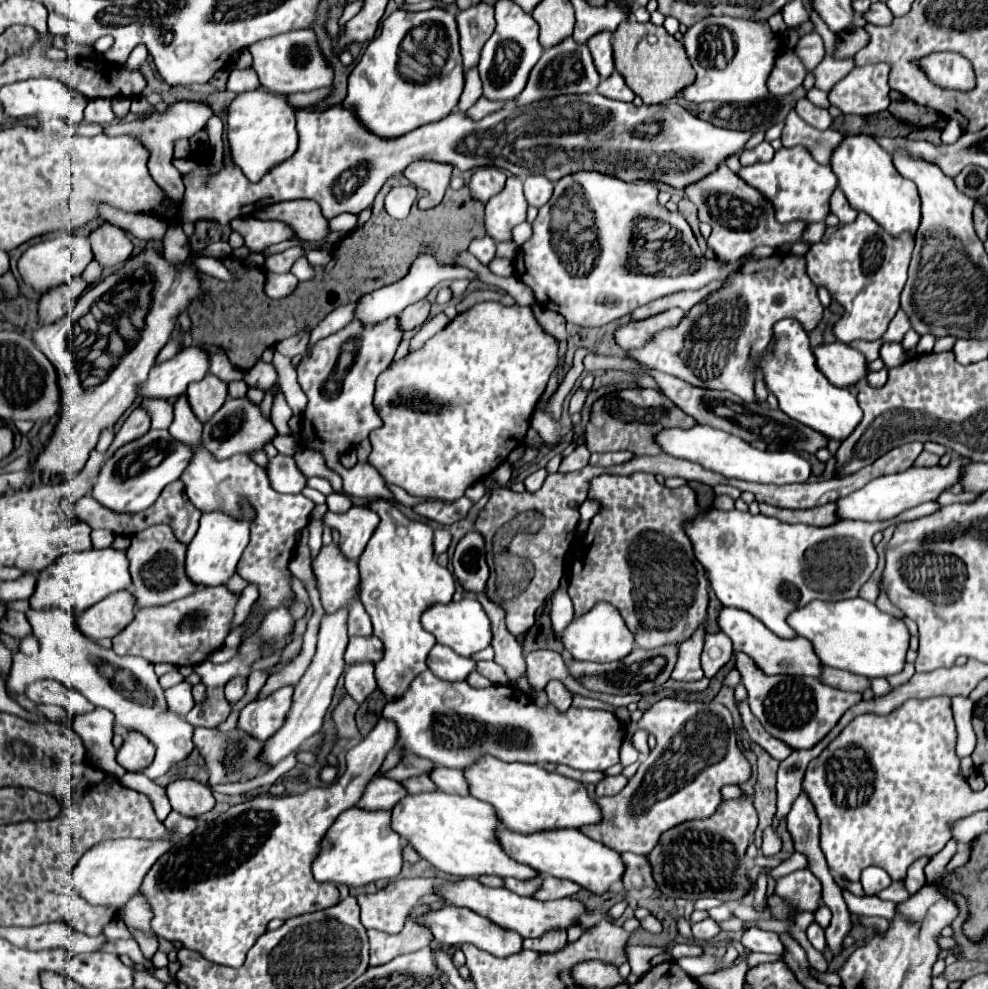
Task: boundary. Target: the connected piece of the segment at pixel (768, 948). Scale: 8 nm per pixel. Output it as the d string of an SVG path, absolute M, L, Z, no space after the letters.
M750 928L742 936L742 944L752 952L766 952L766 954L784 954L784 942L776 932L764 932L758 928Z

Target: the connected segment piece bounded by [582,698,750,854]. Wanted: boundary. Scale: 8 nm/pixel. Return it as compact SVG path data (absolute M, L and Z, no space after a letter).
M664 698L660 702L656 702L648 712L644 712L642 720L638 724L630 724L630 730L634 732L636 728L644 728L648 732L652 732L658 740L656 748L648 754L648 758L640 764L640 768L636 770L636 774L628 780L628 784L624 786L624 790L612 798L598 798L594 796L594 802L598 802L598 808L602 810L602 822L598 822L598 826L582 826L582 832L590 838L594 838L596 842L602 842L604 846L610 846L612 850L618 850L620 854L622 852L634 852L634 854L648 854L656 844L658 844L658 838L662 832L674 828L676 824L682 824L686 820L694 820L694 818L708 818L710 814L716 812L718 804L722 802L722 796L720 796L720 788L724 784L740 784L740 782L746 782L748 776L750 776L750 764L746 760L746 756L740 752L738 744L736 744L736 730L734 730L734 724L732 724L732 714L728 710L710 710L710 704L702 704L702 702L682 702L682 700L674 700L674 698Z

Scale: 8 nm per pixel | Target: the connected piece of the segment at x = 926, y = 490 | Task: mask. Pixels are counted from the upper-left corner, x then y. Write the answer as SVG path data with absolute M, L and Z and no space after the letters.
M954 458L946 468L940 468L940 466L910 468L900 474L874 478L874 482L868 482L860 490L854 490L854 494L848 494L846 498L838 498L836 500L836 516L840 520L864 520L864 522L890 520L908 508L914 508L922 502L936 500L952 484L958 484L962 466L968 462L970 462L968 458Z

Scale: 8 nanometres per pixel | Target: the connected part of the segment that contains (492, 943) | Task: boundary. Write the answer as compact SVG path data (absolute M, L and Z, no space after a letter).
M438 908L438 910L428 910L426 914L418 916L418 924L426 926L434 940L442 942L442 944L448 944L448 946L454 946L454 944L474 944L478 946L480 950L486 950L498 958L506 958L510 954L516 954L518 950L522 950L522 936L518 936L516 932L510 932L510 930L502 930L500 926L494 926L494 922L490 922L488 918L482 918L478 916L476 912L472 910L464 910L464 908Z

